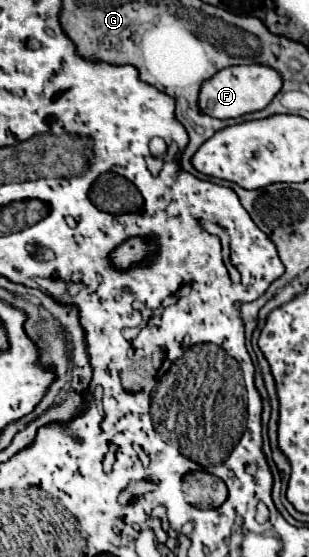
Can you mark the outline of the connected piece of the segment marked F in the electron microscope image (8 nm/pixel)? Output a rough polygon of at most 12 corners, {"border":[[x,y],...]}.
{"border":[[259,64],[229,66],[205,80],[199,110],[239,118],[263,110],[281,74]]}

